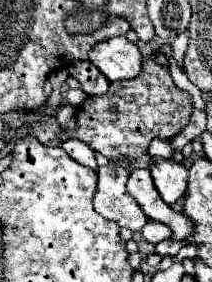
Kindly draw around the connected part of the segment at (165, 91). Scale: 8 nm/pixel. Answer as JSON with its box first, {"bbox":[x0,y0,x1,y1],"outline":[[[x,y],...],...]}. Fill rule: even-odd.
{"bbox":[57,55,193,161],"outline":[[[151,55],[143,61],[143,71],[135,79],[111,83],[109,91],[103,93],[101,97],[87,97],[77,109],[77,129],[73,133],[59,131],[57,141],[79,139],[79,141],[85,141],[93,151],[103,153],[109,161],[117,161],[119,157],[133,161],[133,159],[139,159],[141,155],[147,153],[147,147],[153,139],[173,139],[189,123],[191,113],[193,113],[191,95],[177,89],[171,75],[169,75],[169,69],[161,63],[157,63],[155,55]]]}

